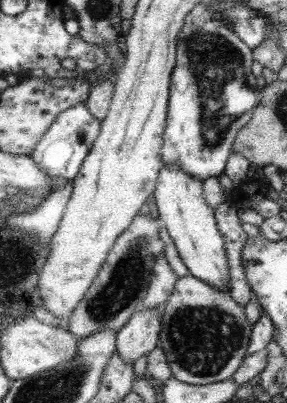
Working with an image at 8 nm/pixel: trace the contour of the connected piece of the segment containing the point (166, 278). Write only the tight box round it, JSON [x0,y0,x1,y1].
[142,253,179,310]

